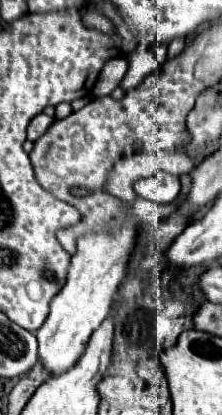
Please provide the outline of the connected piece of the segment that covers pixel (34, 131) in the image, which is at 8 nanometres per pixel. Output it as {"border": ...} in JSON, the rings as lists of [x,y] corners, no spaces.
{"border":[[[39,113],[39,115],[35,115],[33,119],[31,119],[31,123],[29,123],[29,129],[27,129],[27,139],[31,139],[31,141],[37,141],[45,131],[47,131],[47,127],[51,125],[51,117],[49,115],[45,115],[45,113]]]}

